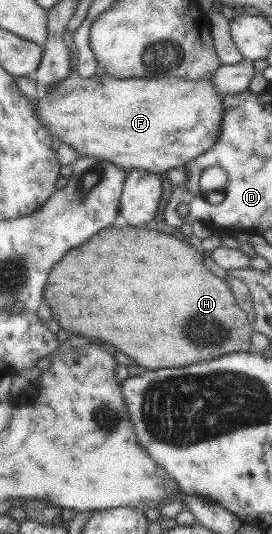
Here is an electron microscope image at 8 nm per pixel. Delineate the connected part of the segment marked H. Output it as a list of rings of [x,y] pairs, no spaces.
[[[144,226],[133,227],[107,227],[101,229],[101,232],[95,233],[89,240],[83,241],[74,249],[71,249],[55,264],[53,273],[51,273],[49,287],[46,287],[45,302],[52,305],[53,314],[59,322],[60,329],[67,329],[75,335],[83,335],[83,337],[93,337],[95,341],[105,341],[111,343],[115,349],[119,349],[121,353],[125,353],[127,357],[131,357],[133,361],[137,361],[141,367],[145,369],[161,369],[161,367],[179,367],[179,365],[191,365],[191,363],[199,363],[199,361],[207,361],[207,359],[215,359],[215,357],[227,355],[227,353],[248,352],[251,349],[249,337],[252,333],[252,325],[247,319],[247,314],[241,310],[226,282],[215,276],[207,270],[203,264],[203,254],[200,249],[194,248],[186,240],[179,240],[174,236],[169,236],[168,231],[159,232],[155,229],[148,229]]]

